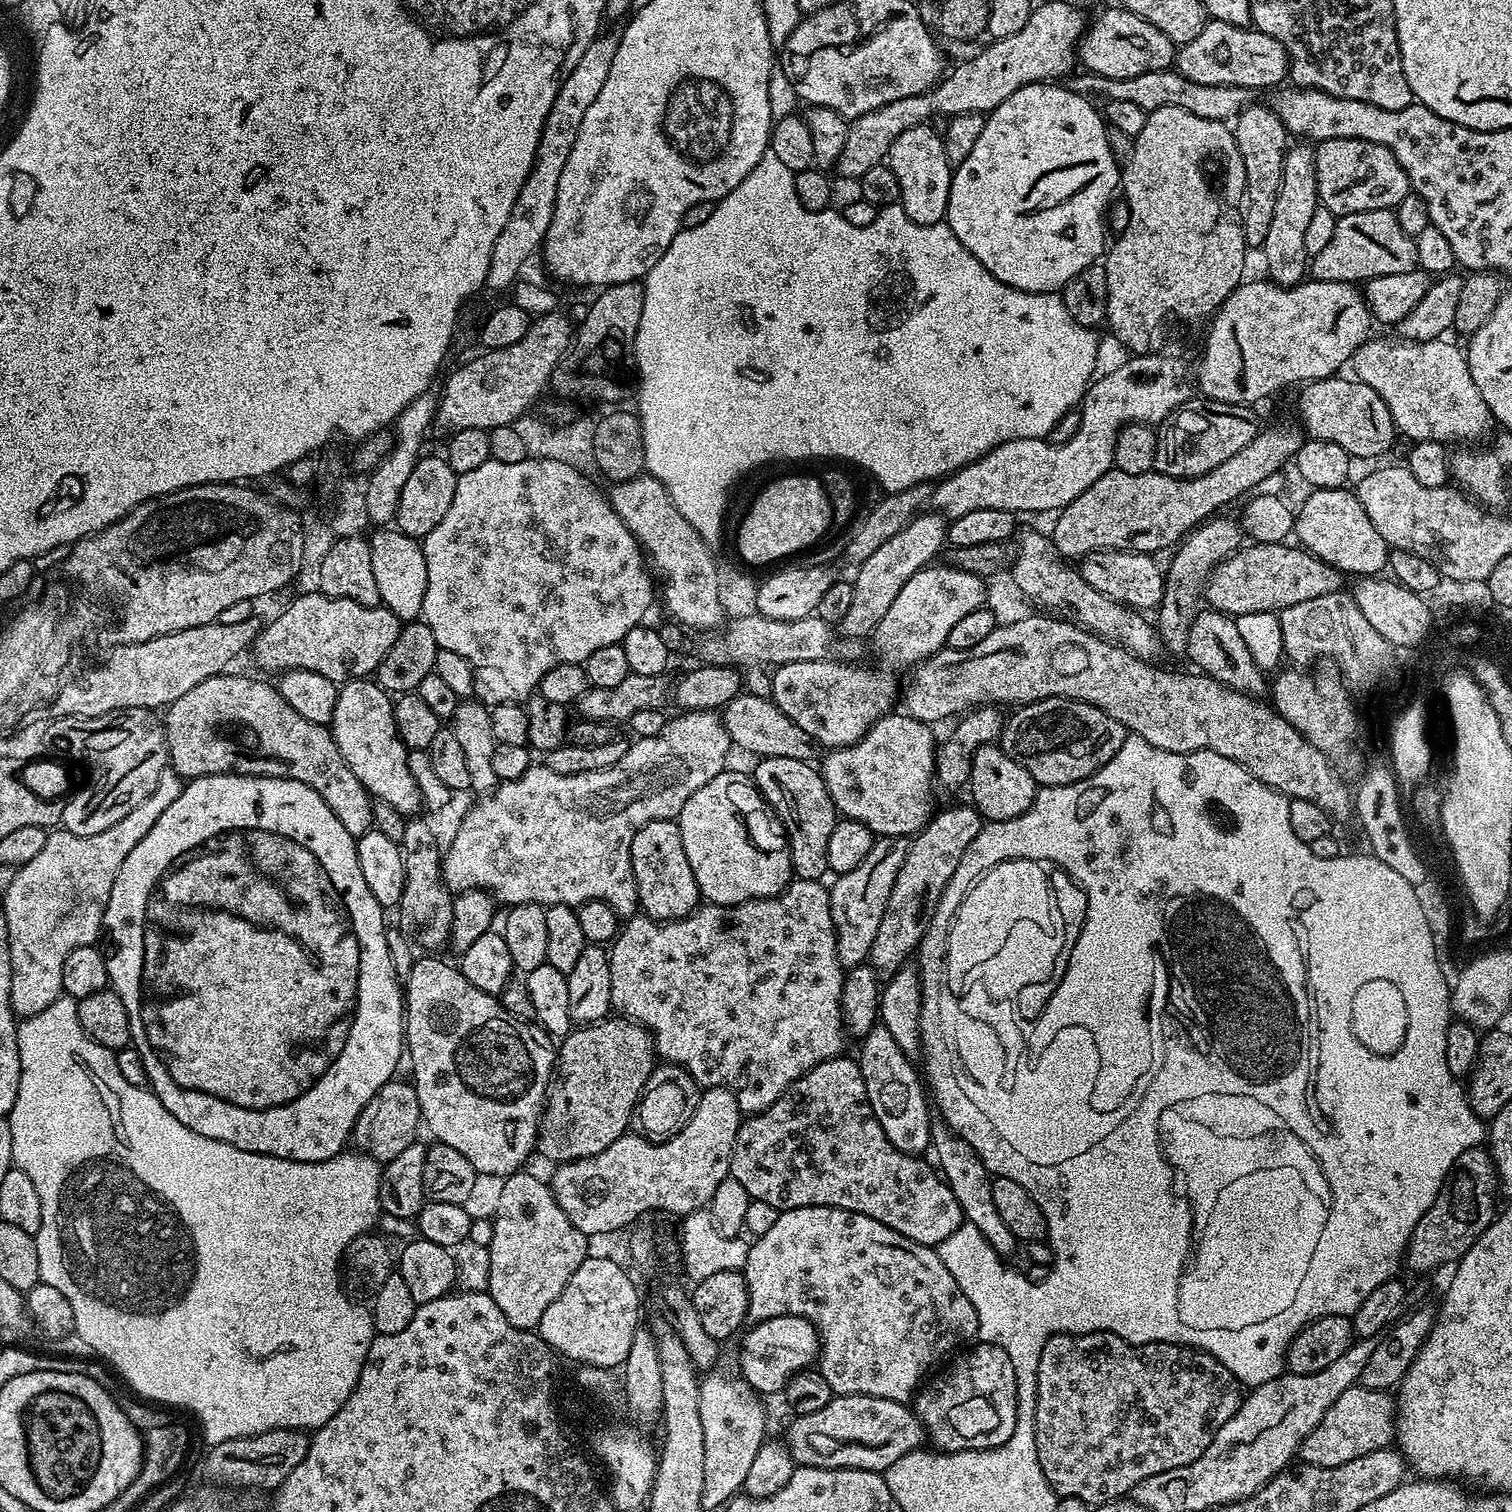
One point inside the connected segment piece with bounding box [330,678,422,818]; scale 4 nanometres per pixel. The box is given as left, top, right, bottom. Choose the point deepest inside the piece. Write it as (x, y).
(363, 728)

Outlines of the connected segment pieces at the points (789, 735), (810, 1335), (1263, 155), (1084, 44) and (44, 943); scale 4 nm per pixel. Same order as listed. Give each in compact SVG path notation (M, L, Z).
M741 694L733 698L722 709L724 729L728 731L733 745L738 749L745 748L753 752L753 757L763 758L766 756L785 756L786 758L798 758L799 760L811 761L812 755L818 751L817 745L782 710L769 698L764 696L747 696Z
M775 1316L769 1320L762 1320L751 1325L752 1329L744 1336L744 1349L740 1352L739 1375L757 1394L765 1397L783 1393L784 1387L792 1376L811 1369L820 1352L820 1336L817 1325L810 1323L805 1316Z
M1252 102L1235 117L1234 135L1238 150L1242 154L1242 166L1246 170L1246 186L1242 201L1244 242L1249 249L1259 249L1266 242L1270 222L1274 219L1274 202L1278 202L1284 154L1290 147L1290 133L1267 103Z
M1122 6L1108 8L1087 25L1078 45L1078 60L1087 71L1102 78L1138 78L1150 70L1172 68L1178 48L1158 26L1150 26L1138 14L1130 14Z
M171 767L164 768L158 778L158 786L126 818L114 822L110 830L102 830L102 834L70 834L63 830L49 831L46 846L35 858L30 858L21 868L15 869L8 889L2 894L2 910L6 914L8 927L8 945L10 946L10 1002L17 1017L33 1016L38 1010L46 1010L50 1002L62 995L62 965L70 950L78 950L78 946L95 945L101 939L104 926L106 906L110 902L110 890L114 886L114 878L118 878L118 870L122 862L126 862L126 854L150 834L154 822L162 818L162 813L170 807L170 802L182 794L184 784L182 777Z

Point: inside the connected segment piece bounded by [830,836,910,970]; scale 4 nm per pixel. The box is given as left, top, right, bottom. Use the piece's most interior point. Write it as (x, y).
(858, 898)

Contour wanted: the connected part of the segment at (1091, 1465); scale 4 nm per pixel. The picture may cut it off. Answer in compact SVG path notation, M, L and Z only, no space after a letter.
M1087 1332L1071 1336L1070 1333L1052 1336L1042 1346L1036 1379L1036 1445L1038 1446L1038 1466L1046 1474L1046 1482L1056 1491L1057 1497L1078 1498L1083 1504L1095 1506L1108 1504L1111 1500L1127 1497L1138 1483L1154 1474L1186 1466L1201 1457L1202 1452L1214 1441L1218 1430L1225 1426L1231 1416L1239 1410L1242 1401L1242 1385L1234 1373L1226 1370L1218 1358L1201 1352L1199 1348L1188 1348L1180 1344L1131 1344L1118 1338L1113 1332Z

